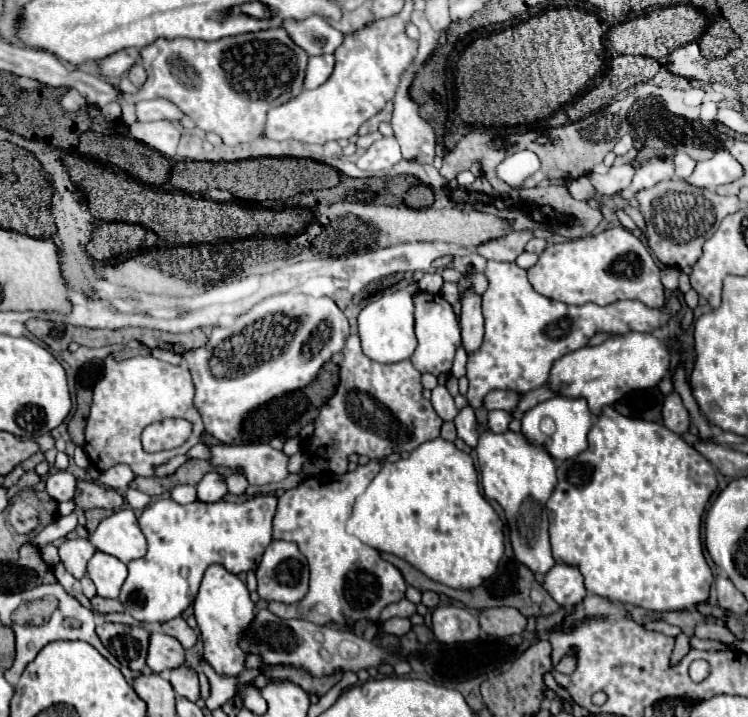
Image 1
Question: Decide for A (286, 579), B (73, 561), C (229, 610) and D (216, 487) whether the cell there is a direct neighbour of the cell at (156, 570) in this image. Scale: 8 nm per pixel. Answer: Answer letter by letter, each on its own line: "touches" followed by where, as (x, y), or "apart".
A: touches (262, 556)
B: apart
C: touches (203, 577)
D: touches (210, 502)

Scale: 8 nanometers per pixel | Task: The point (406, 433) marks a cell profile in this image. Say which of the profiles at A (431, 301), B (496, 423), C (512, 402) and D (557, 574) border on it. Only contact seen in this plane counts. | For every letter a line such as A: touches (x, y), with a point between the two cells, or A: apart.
A: touches (414, 367)
B: apart
C: apart
D: apart

